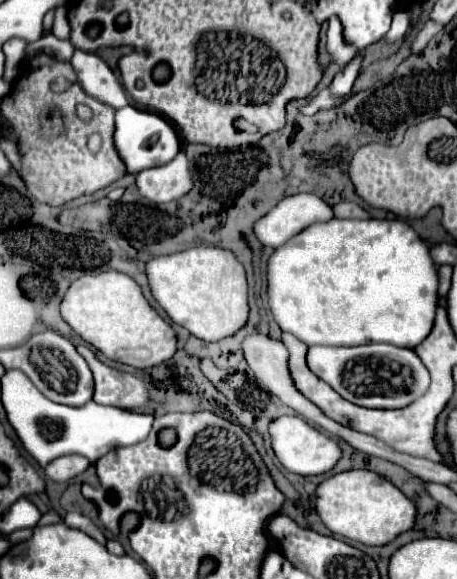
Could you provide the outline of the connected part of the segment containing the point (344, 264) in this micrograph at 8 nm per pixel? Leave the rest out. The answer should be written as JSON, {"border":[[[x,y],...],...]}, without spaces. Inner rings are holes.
{"border":[[[332,218],[328,222],[310,224],[298,236],[290,238],[284,246],[276,248],[268,260],[268,306],[272,312],[274,322],[280,326],[282,332],[294,334],[308,346],[326,344],[326,346],[360,346],[360,344],[394,344],[400,348],[416,348],[428,334],[434,322],[436,312],[436,298],[438,298],[438,270],[430,258],[426,244],[420,236],[406,224],[404,220],[338,220]]]}

